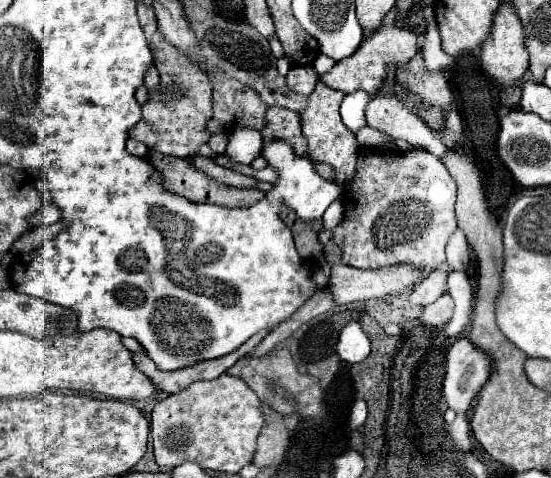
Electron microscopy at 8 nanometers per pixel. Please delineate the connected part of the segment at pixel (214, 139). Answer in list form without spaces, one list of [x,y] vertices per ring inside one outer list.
[[[221,131],[221,133],[211,135],[211,137],[209,137],[209,141],[207,141],[207,145],[211,147],[211,151],[213,151],[213,153],[223,153],[223,151],[225,151],[225,147],[227,147],[227,133],[225,133],[225,131]]]

